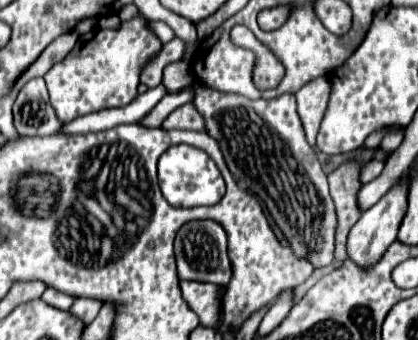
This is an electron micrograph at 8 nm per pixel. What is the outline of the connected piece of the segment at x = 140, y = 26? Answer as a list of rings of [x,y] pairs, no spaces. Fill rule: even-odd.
[[[138,16],[130,22],[124,22],[118,30],[94,28],[78,38],[74,50],[62,62],[52,66],[44,80],[50,92],[50,104],[60,122],[66,124],[78,116],[114,108],[118,104],[126,106],[138,96],[136,88],[140,84],[140,66],[144,66],[144,62],[162,46],[144,24],[146,18]],[[112,86],[120,86],[120,98]]]

